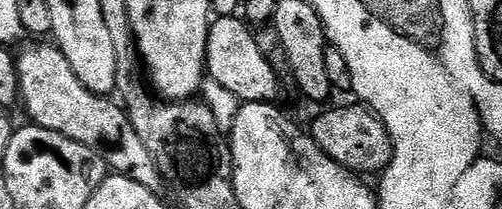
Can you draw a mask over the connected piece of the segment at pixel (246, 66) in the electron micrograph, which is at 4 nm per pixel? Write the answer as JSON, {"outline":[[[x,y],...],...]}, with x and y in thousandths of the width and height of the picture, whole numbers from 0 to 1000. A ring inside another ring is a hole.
{"outline":[[[472,77],[422,91],[408,254],[414,368],[444,421],[452,421],[452,440],[466,450],[480,493],[544,488],[556,407],[554,364],[540,325],[540,306],[532,306],[532,268],[516,249],[516,211],[508,211],[504,187],[506,148],[494,134],[498,139]]]}

